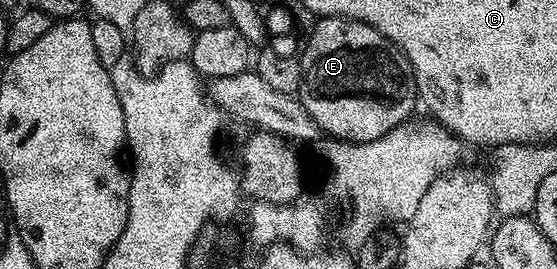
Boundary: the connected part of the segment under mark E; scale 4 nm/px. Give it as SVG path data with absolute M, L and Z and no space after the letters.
M321 17L315 28L306 35L304 54L299 55L302 68L300 103L314 118L314 124L329 139L341 142L369 142L386 136L395 126L409 121L412 109L418 106L416 77L407 58L383 38L372 26L355 22L353 18Z

